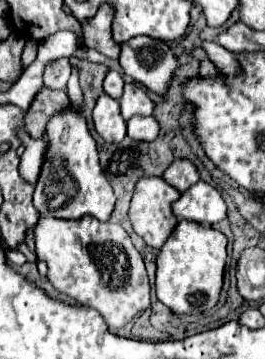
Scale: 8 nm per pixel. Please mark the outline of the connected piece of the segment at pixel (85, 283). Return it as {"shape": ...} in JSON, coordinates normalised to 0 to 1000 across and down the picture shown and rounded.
{"shape":[[[313,602],[298,613],[155,607],[132,630],[140,719],[185,741],[177,780],[268,836],[358,858],[419,919],[464,914],[494,886],[562,858],[562,774],[540,713],[502,685],[487,652],[434,618],[374,618]]]}

